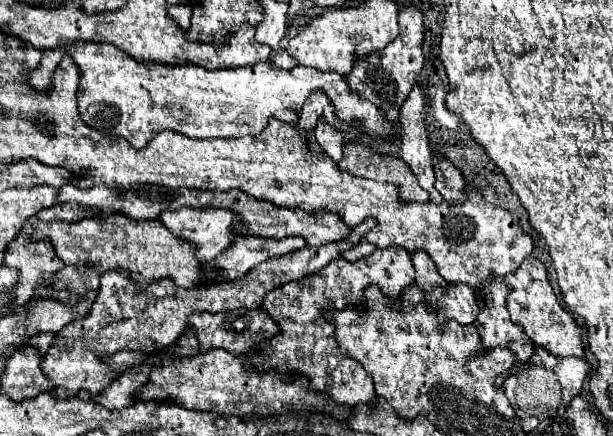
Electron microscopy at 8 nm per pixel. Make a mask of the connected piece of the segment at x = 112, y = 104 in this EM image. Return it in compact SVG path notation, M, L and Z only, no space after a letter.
M74 44L70 50L46 50L40 66L32 70L32 86L36 90L48 90L52 72L56 70L56 64L64 54L70 54L74 62L80 66L80 90L78 90L78 108L80 116L86 124L90 124L94 130L102 130L104 134L118 134L124 136L134 148L142 148L158 134L158 130L170 128L178 130L190 138L230 138L230 136L258 136L266 126L268 118L278 118L286 124L298 124L300 112L304 102L314 90L322 90L332 106L338 120L348 124L358 124L358 128L368 134L374 140L392 140L396 134L390 126L390 120L384 112L380 112L372 102L366 102L354 94L346 82L346 78L338 72L322 72L322 70L310 70L306 66L296 66L294 70L276 70L268 62L256 62L242 68L220 68L220 70L204 70L200 66L170 66L170 64L158 64L158 62L136 62L126 52L114 48L114 46L102 46L102 44Z

